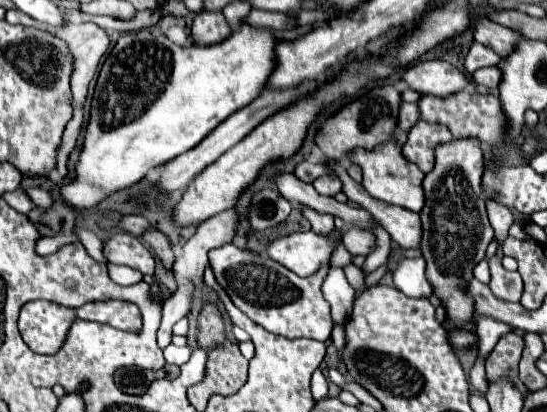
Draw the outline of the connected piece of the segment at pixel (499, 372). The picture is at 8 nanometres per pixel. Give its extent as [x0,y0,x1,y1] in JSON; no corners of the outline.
[485,333,529,395]

